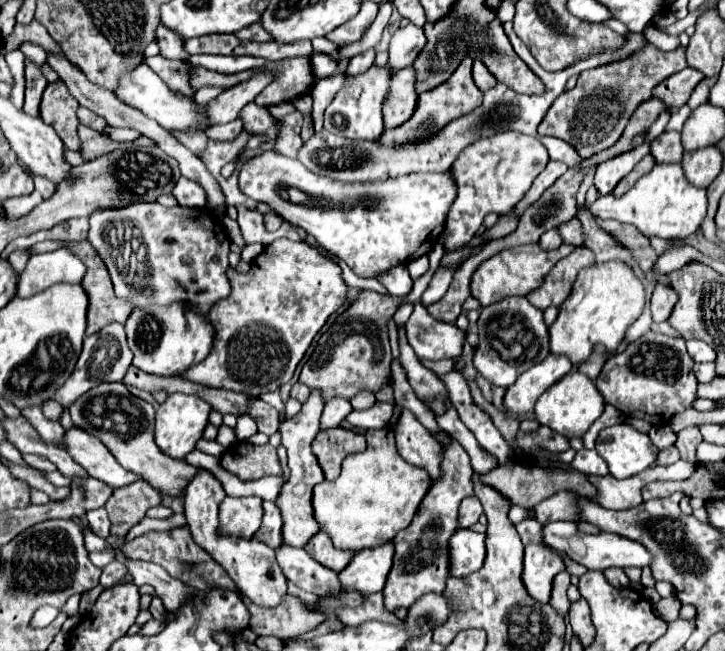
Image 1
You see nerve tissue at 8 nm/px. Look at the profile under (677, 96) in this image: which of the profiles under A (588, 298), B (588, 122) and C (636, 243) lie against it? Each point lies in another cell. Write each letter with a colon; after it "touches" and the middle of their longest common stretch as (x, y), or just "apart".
A: apart
B: touches (666, 78)
C: apart

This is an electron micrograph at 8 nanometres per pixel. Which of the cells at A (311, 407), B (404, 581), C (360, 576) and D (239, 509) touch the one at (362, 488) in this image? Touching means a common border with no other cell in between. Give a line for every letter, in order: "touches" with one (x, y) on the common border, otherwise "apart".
A: touches (312, 506)
B: touches (416, 511)
C: touches (373, 547)
D: apart

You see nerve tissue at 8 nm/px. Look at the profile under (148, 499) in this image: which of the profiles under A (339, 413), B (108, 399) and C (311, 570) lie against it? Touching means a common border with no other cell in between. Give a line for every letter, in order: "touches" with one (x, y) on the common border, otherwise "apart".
A: apart
B: touches (151, 485)
C: apart

